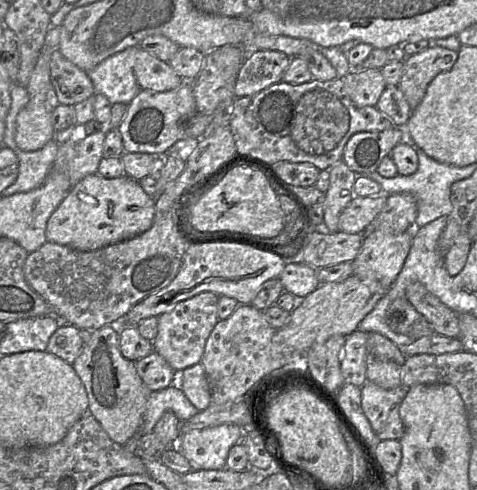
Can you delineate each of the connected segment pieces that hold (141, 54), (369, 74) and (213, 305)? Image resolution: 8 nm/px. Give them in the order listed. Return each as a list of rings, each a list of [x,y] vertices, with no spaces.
[[[137,46],[133,71],[140,89],[155,92],[174,90],[186,81],[178,75],[169,63]]]
[[[351,69],[344,77],[346,90],[358,107],[376,106],[386,88],[381,69]]]
[[[203,292],[178,302],[171,310],[157,317],[157,335],[152,341],[154,352],[163,357],[174,371],[184,371],[201,362],[207,339],[219,321],[218,300],[217,294]]]

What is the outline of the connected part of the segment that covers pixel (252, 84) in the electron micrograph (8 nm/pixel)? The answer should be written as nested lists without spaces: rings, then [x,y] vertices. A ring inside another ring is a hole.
[[[276,50],[247,51],[234,87],[234,97],[252,96],[282,81],[291,57]]]

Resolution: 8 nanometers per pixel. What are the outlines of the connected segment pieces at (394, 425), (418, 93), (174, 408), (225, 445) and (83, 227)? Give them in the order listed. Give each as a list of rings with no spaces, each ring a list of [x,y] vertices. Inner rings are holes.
[[[370,381],[361,387],[363,412],[379,440],[400,440],[403,436],[400,405],[408,389],[403,384],[393,389],[384,389]]]
[[[438,45],[429,47],[404,60],[404,70],[397,85],[413,111],[423,100],[429,83],[443,71],[450,70],[458,52]]]
[[[172,385],[162,390],[153,391],[146,401],[141,432],[143,434],[153,432],[157,421],[166,411],[172,411],[181,422],[199,412],[186,395]]]
[[[222,424],[193,429],[181,434],[178,449],[193,471],[226,468],[230,449],[244,437],[244,429],[235,424]]]
[[[98,173],[90,174],[72,186],[64,200],[50,216],[46,226],[47,242],[79,251],[94,251],[143,234],[154,222],[155,200],[141,187],[139,181],[127,175],[107,179]]]

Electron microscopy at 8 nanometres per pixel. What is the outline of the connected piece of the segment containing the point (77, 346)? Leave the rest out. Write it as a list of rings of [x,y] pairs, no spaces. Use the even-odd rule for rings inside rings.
[[[62,324],[50,337],[46,351],[72,365],[83,346],[80,329],[73,325]]]

